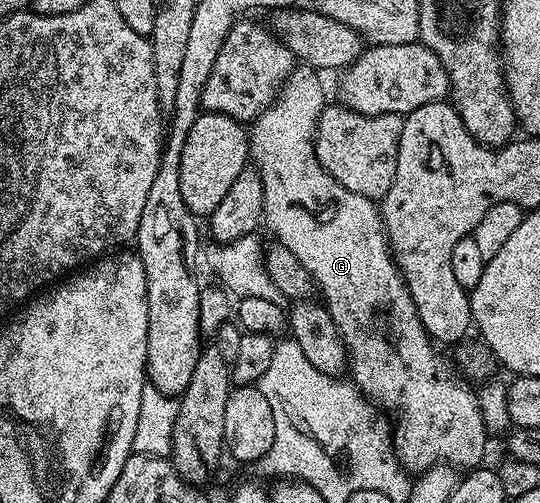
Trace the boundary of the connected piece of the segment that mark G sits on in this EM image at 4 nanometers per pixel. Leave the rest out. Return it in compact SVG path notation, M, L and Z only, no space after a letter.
M310 67L295 68L291 72L291 78L280 89L275 102L260 117L256 117L254 121L250 122L249 157L253 162L254 168L259 170L261 183L265 191L263 216L265 218L266 228L269 227L275 232L274 240L278 244L289 247L289 251L293 251L293 255L297 255L297 259L301 259L301 267L305 267L305 271L309 271L309 275L312 281L315 282L318 292L320 294L323 292L324 298L322 297L322 300L325 302L327 311L333 319L337 331L341 335L343 346L347 348L347 369L349 370L349 374L351 373L352 378L350 377L350 380L353 382L355 388L371 402L372 406L378 407L388 414L395 413L396 418L394 417L393 421L393 444L395 446L395 457L399 460L400 465L411 475L420 475L434 465L441 464L458 467L463 471L470 471L484 464L483 452L486 451L487 440L489 440L489 434L483 422L481 411L479 410L479 398L476 390L464 380L460 370L452 362L451 366L441 354L435 353L435 349L437 350L436 342L432 341L431 334L427 333L423 326L423 321L419 318L417 307L413 303L413 295L409 293L407 280L404 279L403 272L399 270L399 265L395 262L392 254L387 231L383 228L380 206L370 197L357 195L353 191L341 187L341 183L337 183L337 179L333 179L333 175L326 173L321 167L319 160L316 159L315 128L319 122L321 111L325 107L325 100L323 101L323 81L319 77L322 76Z

